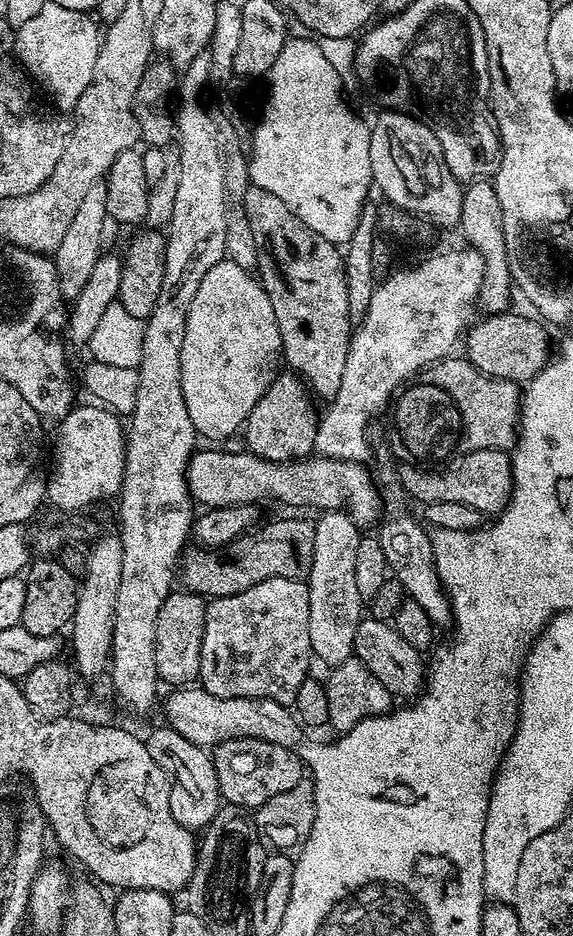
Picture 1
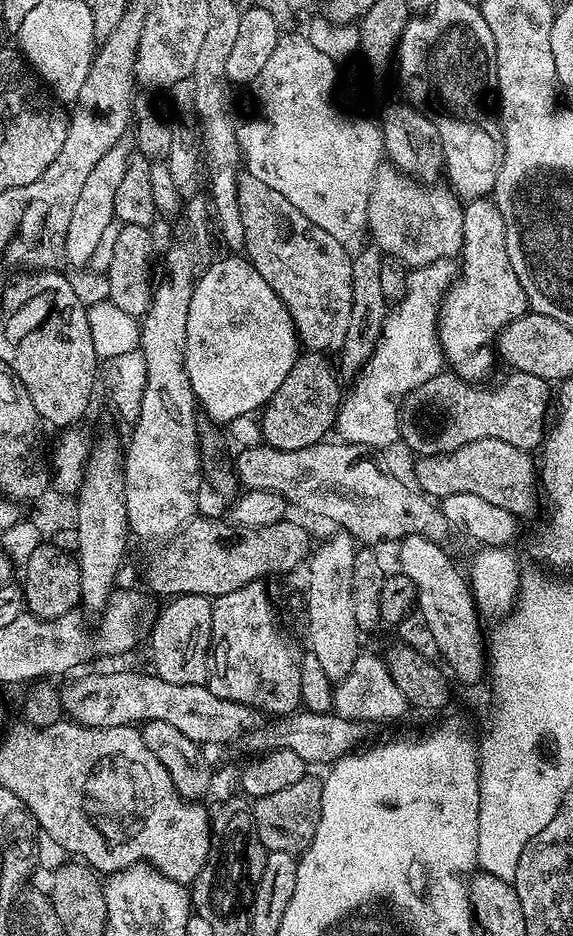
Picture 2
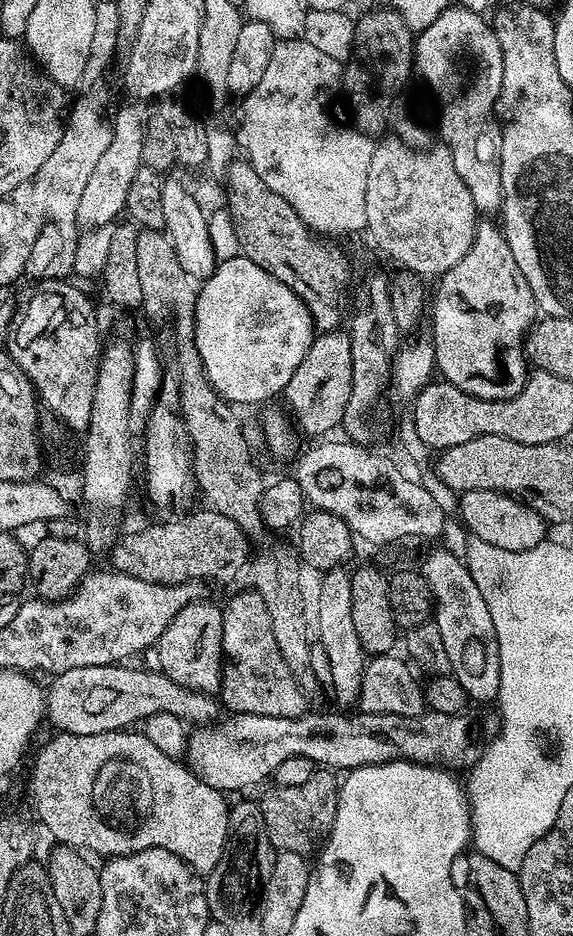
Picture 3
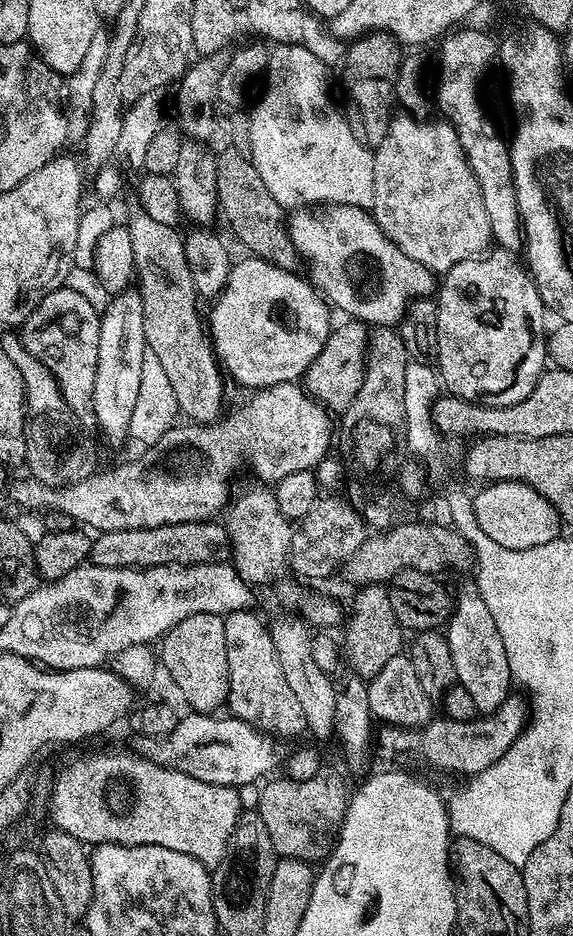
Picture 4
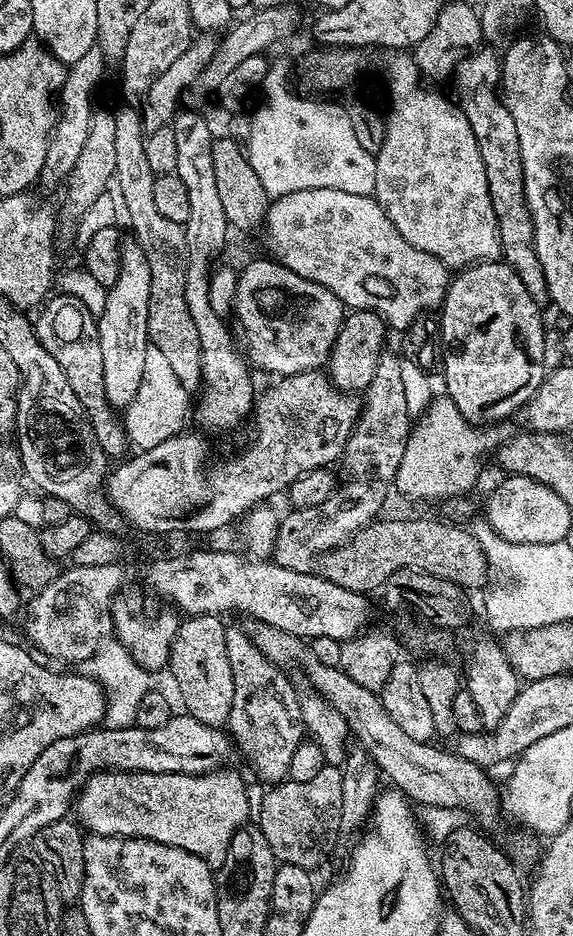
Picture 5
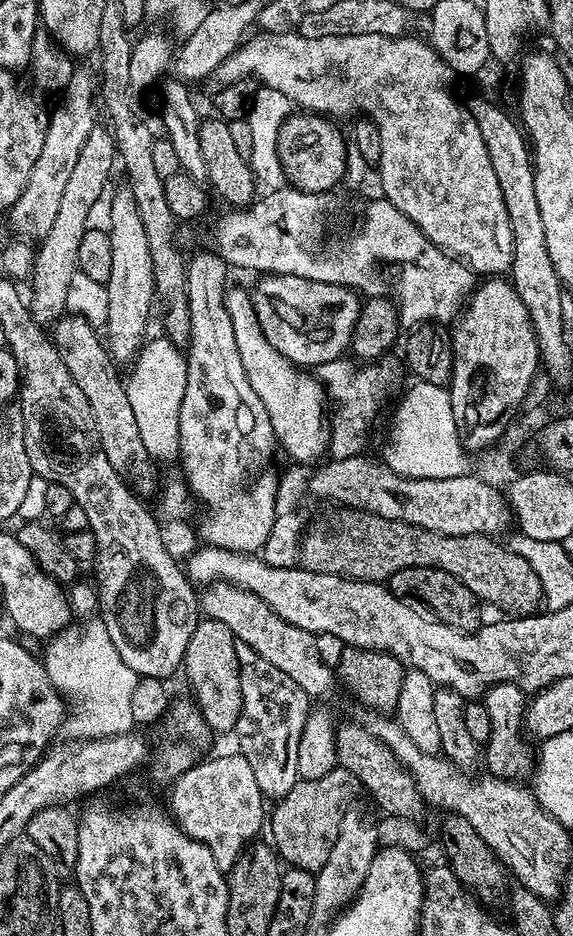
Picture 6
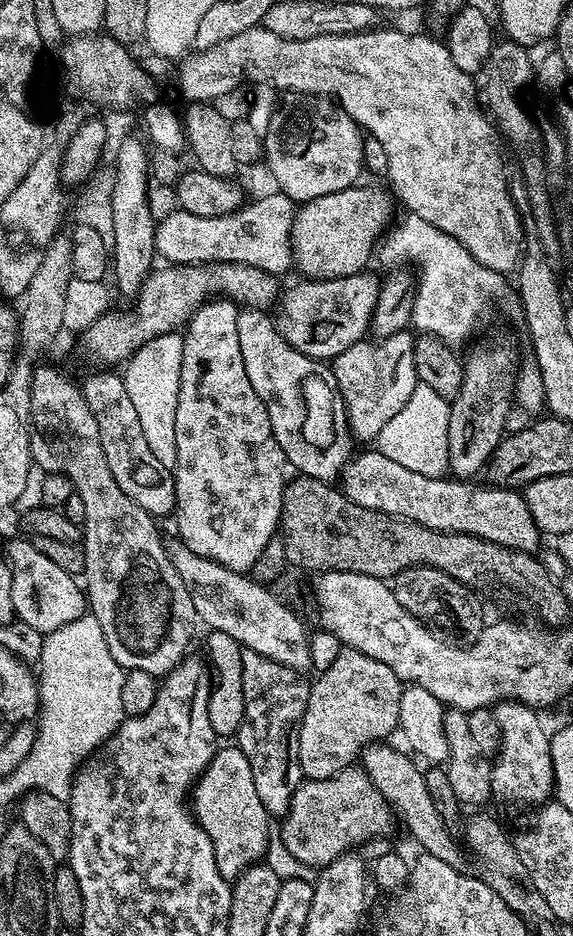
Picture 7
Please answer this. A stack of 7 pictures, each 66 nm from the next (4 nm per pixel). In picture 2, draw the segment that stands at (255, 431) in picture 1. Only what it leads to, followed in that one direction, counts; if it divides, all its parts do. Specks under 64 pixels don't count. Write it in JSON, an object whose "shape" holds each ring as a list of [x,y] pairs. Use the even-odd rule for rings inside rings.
{"shape":[[[316,354],[297,355],[290,374],[286,374],[282,386],[278,386],[278,390],[274,390],[274,394],[264,405],[262,415],[259,417],[259,419],[261,418],[260,432],[264,435],[262,440],[265,445],[274,447],[278,451],[302,450],[303,447],[314,446],[329,435],[327,432],[328,430],[330,432],[330,429],[335,425],[336,415],[339,412],[342,387],[340,388],[339,382],[336,381],[331,366],[324,360],[327,359]]]}

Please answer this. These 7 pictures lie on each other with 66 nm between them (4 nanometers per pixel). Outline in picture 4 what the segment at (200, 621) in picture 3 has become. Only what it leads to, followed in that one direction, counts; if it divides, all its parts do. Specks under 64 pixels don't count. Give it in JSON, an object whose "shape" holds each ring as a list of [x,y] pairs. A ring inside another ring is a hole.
{"shape":[[[192,614],[174,625],[159,641],[158,660],[176,683],[180,696],[192,712],[215,713],[225,707],[228,699],[228,667],[226,666],[226,638],[224,616]]]}

